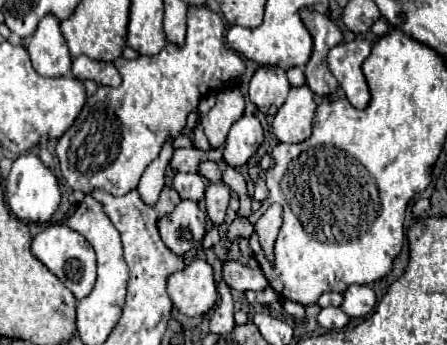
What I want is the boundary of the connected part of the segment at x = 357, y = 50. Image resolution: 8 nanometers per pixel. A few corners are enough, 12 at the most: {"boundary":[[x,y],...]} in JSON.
{"boundary":[[367,40],[333,46],[327,56],[347,100],[365,108],[371,98],[361,64]]}

